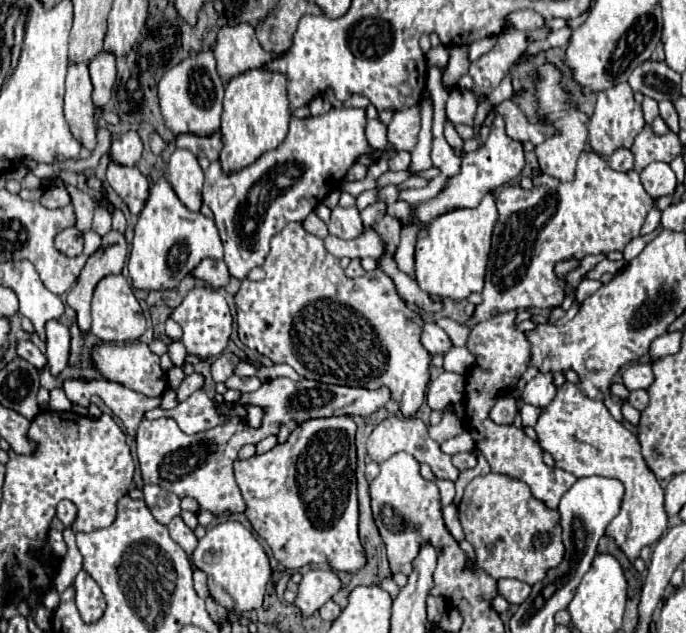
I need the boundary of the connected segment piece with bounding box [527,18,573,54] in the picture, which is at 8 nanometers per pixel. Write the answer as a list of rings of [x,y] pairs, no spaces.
[[[554,18],[546,20],[545,25],[551,28],[551,34],[545,40],[541,40],[541,42],[533,42],[533,46],[527,48],[529,54],[537,54],[537,52],[547,50],[551,46],[563,46],[563,44],[569,42],[569,38],[573,34],[573,30],[567,25],[566,19]]]

